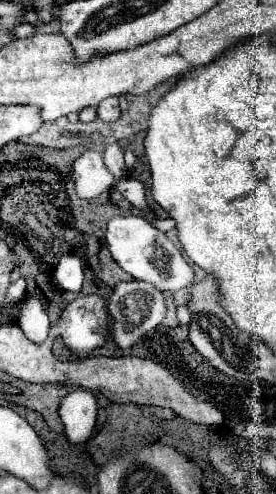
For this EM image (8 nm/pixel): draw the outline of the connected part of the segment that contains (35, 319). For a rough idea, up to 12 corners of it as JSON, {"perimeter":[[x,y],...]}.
{"perimeter":[[26,294],[17,323],[33,343],[51,329],[39,299]]}

